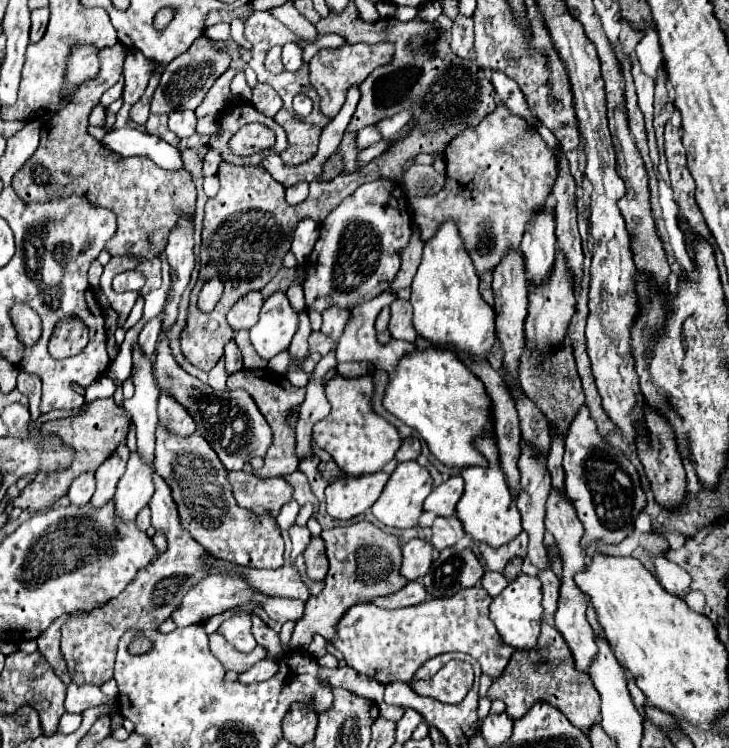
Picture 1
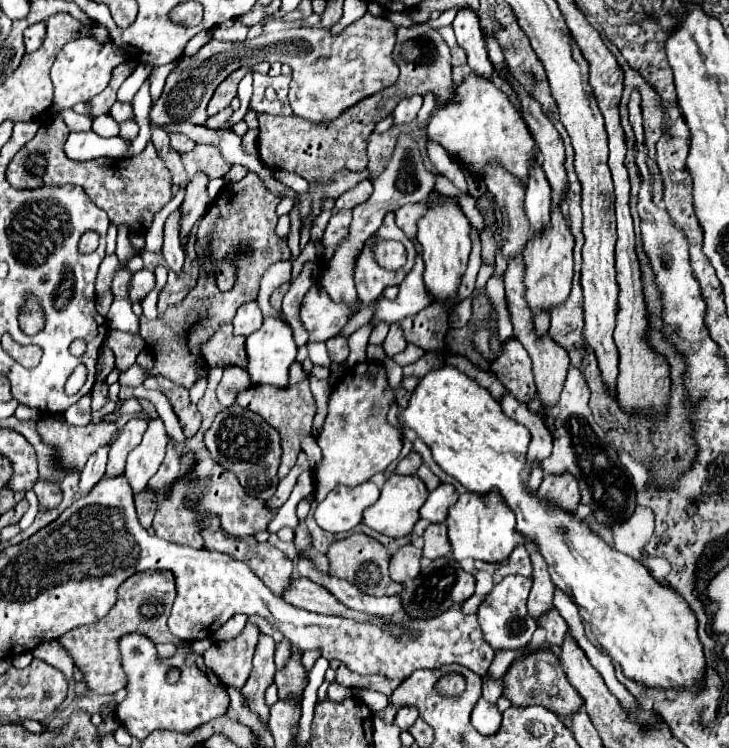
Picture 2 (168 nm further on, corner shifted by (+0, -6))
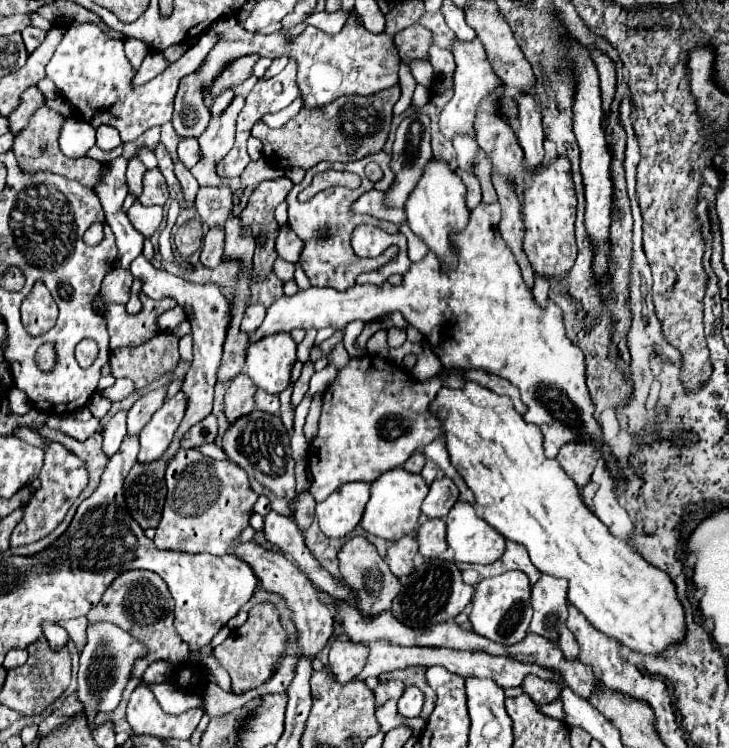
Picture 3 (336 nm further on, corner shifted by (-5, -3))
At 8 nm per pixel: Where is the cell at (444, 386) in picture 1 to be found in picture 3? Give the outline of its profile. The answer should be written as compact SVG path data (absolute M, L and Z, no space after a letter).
M466 383L464 389L440 389L436 401L432 403L432 411L440 417L442 421L442 427L444 427L444 437L446 437L446 447L448 447L448 453L450 453L450 463L456 467L456 471L464 477L466 485L472 489L474 497L476 497L476 505L480 507L482 511L482 519L492 525L504 539L508 541L514 541L514 543L520 543L526 547L528 555L530 555L530 561L532 565L540 571L540 573L546 573L546 575L552 575L552 577L566 577L568 581L568 601L578 607L584 617L602 633L618 639L622 645L634 649L634 651L642 651L642 653L658 653L658 651L664 651L670 643L676 643L682 633L686 633L686 625L684 625L684 609L680 605L680 601L676 599L676 591L674 591L674 585L670 583L670 579L666 579L666 575L662 571L658 571L654 565L646 563L646 559L636 553L626 541L614 537L610 533L610 529L582 503L580 499L580 489L574 485L574 481L564 473L564 469L560 467L560 463L556 459L548 459L544 455L544 449L542 449L542 431L538 425L532 425L532 423L526 423L522 419L522 415L518 415L512 407L512 401L506 399L506 395L498 395L478 383Z

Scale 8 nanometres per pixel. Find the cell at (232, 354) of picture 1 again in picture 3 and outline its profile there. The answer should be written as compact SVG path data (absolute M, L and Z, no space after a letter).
M238 375L236 379L232 379L224 399L224 413L228 417L228 423L234 423L236 419L256 409L254 395L256 395L256 387L250 383L250 379L246 379L246 375Z

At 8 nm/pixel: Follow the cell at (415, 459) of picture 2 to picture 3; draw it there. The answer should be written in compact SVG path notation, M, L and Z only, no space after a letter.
M414 453L414 455L404 463L404 469L410 471L410 473L420 473L422 467L424 467L424 463L426 463L424 455L422 455L422 453Z

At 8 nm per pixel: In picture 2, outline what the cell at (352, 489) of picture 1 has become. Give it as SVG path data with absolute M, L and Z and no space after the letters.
M367 480L359 486L337 486L329 496L317 506L315 520L327 532L347 532L363 520L365 508L375 504L379 498L379 488L375 482Z

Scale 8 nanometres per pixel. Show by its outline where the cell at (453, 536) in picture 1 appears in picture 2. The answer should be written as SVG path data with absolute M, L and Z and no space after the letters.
M445 522L443 524L431 524L425 530L423 540L425 540L425 546L423 546L423 556L425 558L435 560L435 558L441 558L441 556L451 552L451 542L447 538Z

